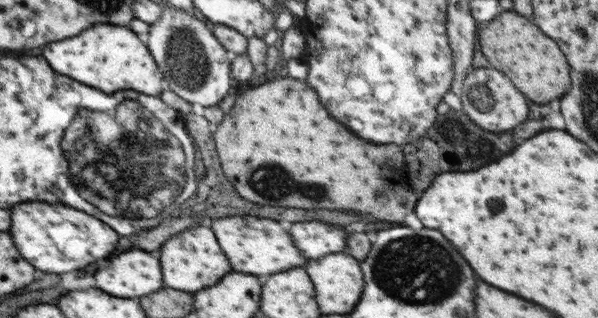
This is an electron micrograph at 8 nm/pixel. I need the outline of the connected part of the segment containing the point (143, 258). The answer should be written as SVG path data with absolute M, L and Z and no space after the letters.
M140 249L110 259L106 269L94 273L94 279L100 291L116 297L142 297L162 287L160 261Z

